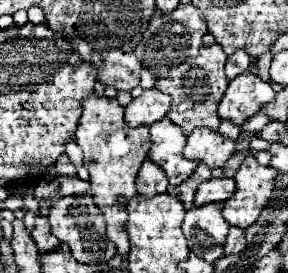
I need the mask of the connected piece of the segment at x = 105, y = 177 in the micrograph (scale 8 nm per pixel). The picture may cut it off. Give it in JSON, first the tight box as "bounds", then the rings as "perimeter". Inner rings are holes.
{"bounds":[75,93,149,257],"perimeter":[[[91,93],[89,97],[85,97],[85,101],[81,101],[81,107],[83,115],[75,133],[75,141],[83,149],[83,165],[89,171],[91,195],[95,205],[105,215],[107,237],[115,243],[117,255],[125,257],[129,253],[129,239],[123,229],[127,221],[125,205],[137,193],[135,177],[149,151],[149,129],[143,125],[139,125],[139,129],[125,125],[123,107],[117,99],[107,99]]]}

